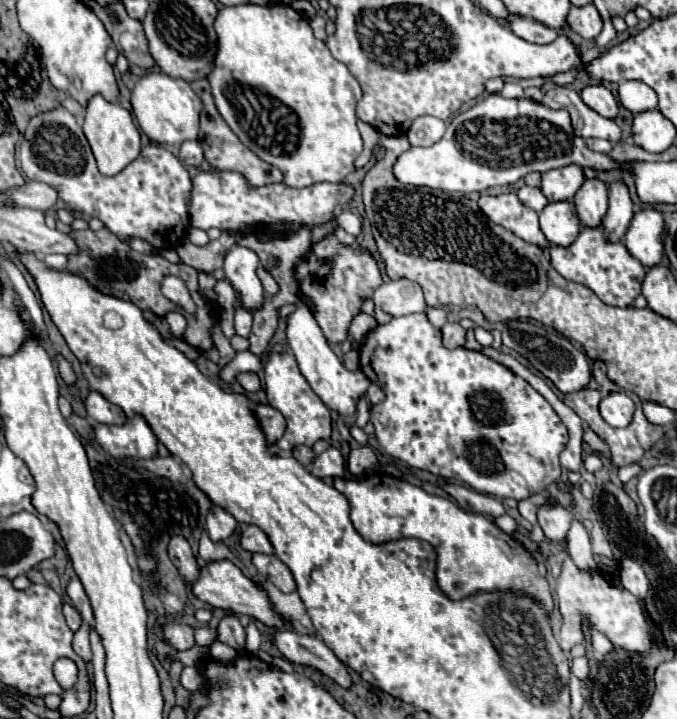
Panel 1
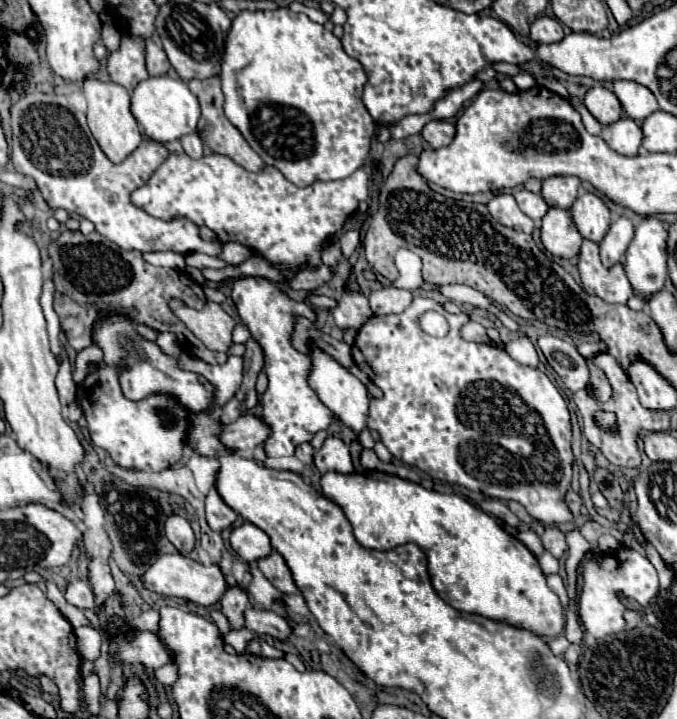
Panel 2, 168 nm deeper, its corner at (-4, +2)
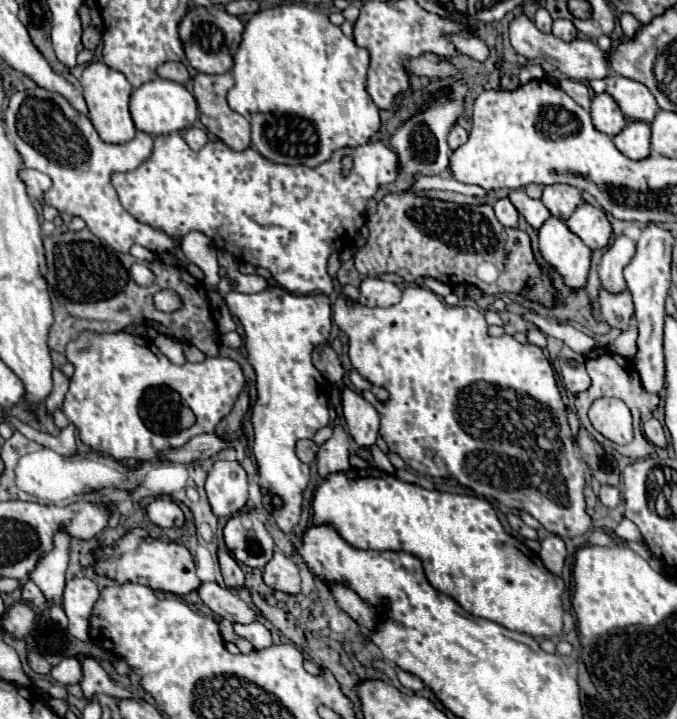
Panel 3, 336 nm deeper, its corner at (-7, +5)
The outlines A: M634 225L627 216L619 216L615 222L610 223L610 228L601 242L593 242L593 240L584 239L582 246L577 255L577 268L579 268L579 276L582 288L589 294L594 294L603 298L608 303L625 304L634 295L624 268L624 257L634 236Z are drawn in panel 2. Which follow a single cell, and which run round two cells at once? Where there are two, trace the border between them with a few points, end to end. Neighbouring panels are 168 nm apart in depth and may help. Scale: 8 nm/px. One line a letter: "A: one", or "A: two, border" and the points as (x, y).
A: two, border (598, 243), (599, 259), (606, 266), (622, 262)

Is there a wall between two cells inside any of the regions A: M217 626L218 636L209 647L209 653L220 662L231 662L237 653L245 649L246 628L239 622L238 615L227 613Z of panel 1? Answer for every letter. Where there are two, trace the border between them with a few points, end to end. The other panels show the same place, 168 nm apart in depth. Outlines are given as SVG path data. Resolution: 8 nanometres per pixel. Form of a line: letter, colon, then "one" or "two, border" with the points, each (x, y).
A: two, border (216, 640), (219, 639), (238, 652)

